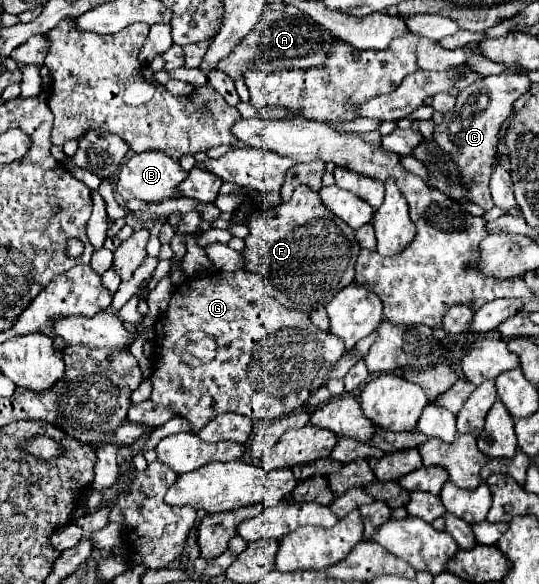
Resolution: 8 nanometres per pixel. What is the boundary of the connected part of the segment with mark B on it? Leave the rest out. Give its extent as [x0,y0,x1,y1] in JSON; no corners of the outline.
[115,152,187,202]

